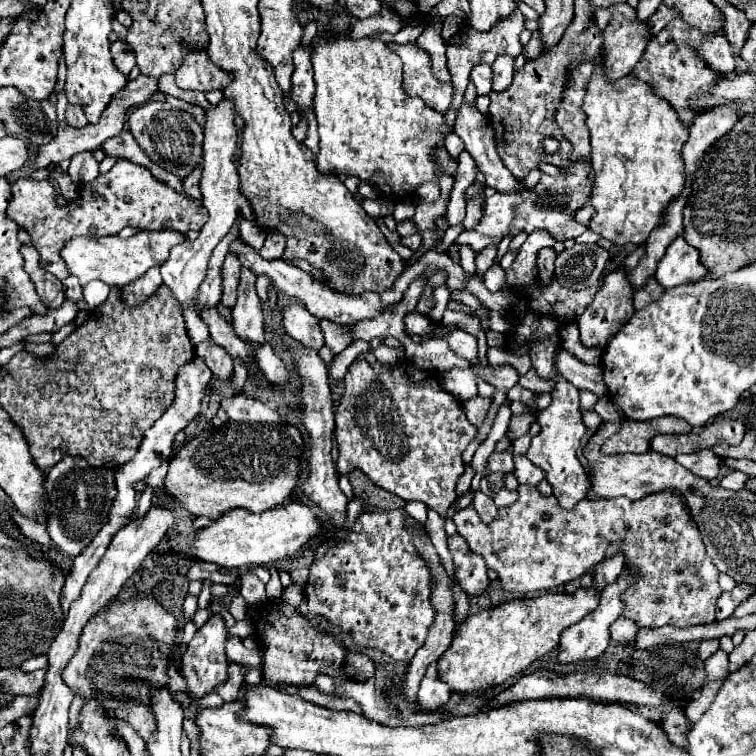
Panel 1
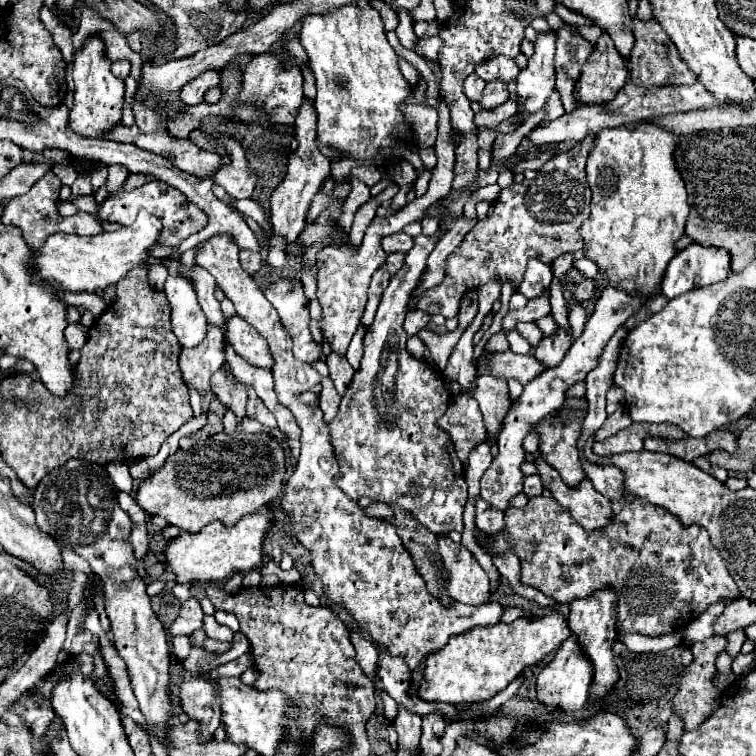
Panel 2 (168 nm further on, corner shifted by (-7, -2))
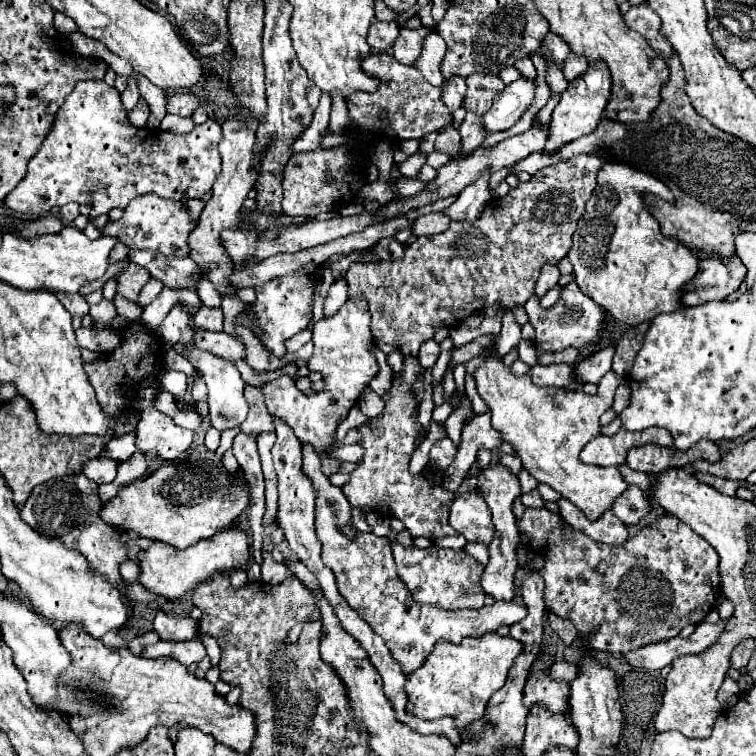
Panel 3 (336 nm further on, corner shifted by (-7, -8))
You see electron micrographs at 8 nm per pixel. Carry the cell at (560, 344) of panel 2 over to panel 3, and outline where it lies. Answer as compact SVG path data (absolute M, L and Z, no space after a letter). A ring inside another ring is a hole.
M570 282L566 286L562 298L552 308L548 308L548 310L542 308L540 296L536 296L536 294L524 304L524 308L528 312L530 324L536 330L536 348L542 350L542 352L558 352L558 350L564 350L568 346L582 348L582 346L593 345L598 347L604 342L602 330L606 328L604 326L606 312L590 296L586 296L576 286L576 282Z

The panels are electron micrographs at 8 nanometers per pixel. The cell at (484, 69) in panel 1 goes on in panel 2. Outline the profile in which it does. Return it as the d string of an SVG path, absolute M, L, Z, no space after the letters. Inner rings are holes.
M470 74L466 80L464 80L464 94L468 96L468 100L472 102L478 102L480 96L482 96L482 90L484 90L484 80L480 80L476 74Z

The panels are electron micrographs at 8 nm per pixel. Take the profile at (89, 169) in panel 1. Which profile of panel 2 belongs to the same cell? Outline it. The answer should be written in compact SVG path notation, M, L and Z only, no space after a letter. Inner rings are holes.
M80 174L76 178L76 182L70 186L72 190L72 198L78 198L78 196L86 196L92 192L92 184L90 184L90 176L88 174Z

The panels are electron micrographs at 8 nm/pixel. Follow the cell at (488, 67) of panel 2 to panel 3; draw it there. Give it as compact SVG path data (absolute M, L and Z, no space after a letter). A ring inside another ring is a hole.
M472 74L466 78L468 98L464 100L466 110L488 112L494 102L494 96L504 88L504 82L494 74Z

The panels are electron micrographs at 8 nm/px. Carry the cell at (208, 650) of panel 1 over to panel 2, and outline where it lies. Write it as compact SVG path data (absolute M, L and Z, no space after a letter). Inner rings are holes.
M186 678L180 684L180 704L184 714L200 724L200 740L212 740L220 726L220 696L216 684L204 678Z

